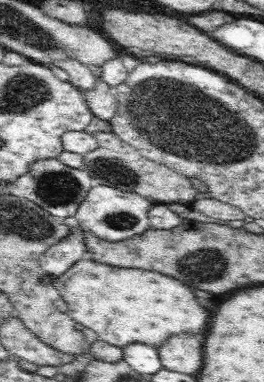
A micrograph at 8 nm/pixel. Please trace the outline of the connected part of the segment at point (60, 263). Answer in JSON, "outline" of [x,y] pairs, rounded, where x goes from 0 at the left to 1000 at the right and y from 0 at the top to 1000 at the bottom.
{"outline":[[[254,568],[239,571],[239,581],[269,610],[258,610],[250,628],[186,649],[148,681],[159,709],[186,728],[242,720],[288,683],[311,683],[311,668],[326,662],[322,610],[311,610],[318,599],[303,592],[299,579],[288,568]]]}

